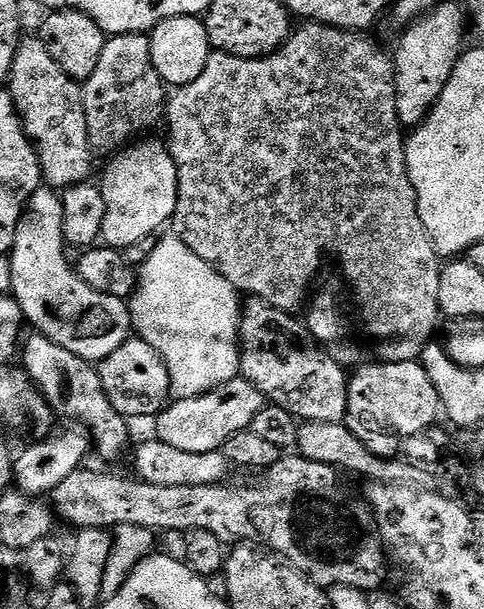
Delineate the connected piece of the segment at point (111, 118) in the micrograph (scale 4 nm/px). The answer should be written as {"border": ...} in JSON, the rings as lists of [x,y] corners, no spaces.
{"border":[[[129,32],[123,36],[110,36],[92,78],[82,84],[82,101],[88,118],[90,147],[95,153],[117,153],[149,133],[146,132],[149,128],[163,123],[168,88],[163,84],[156,66],[152,66],[149,35]]]}

